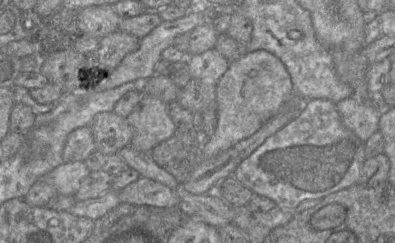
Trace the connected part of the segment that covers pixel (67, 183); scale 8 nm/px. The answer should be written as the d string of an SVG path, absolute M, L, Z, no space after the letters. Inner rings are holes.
M83 161L63 162L46 174L45 180L56 189L57 194L74 196L89 173Z

